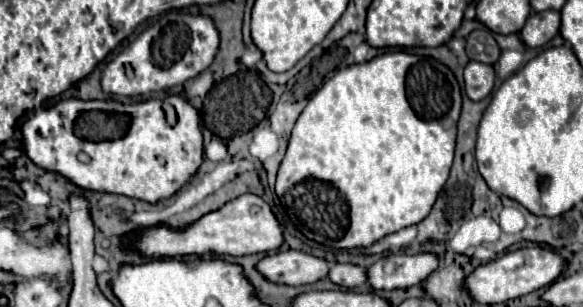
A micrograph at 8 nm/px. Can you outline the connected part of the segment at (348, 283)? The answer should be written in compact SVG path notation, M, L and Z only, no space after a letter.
M332 264L328 280L344 288L358 288L366 284L366 270L354 264Z

